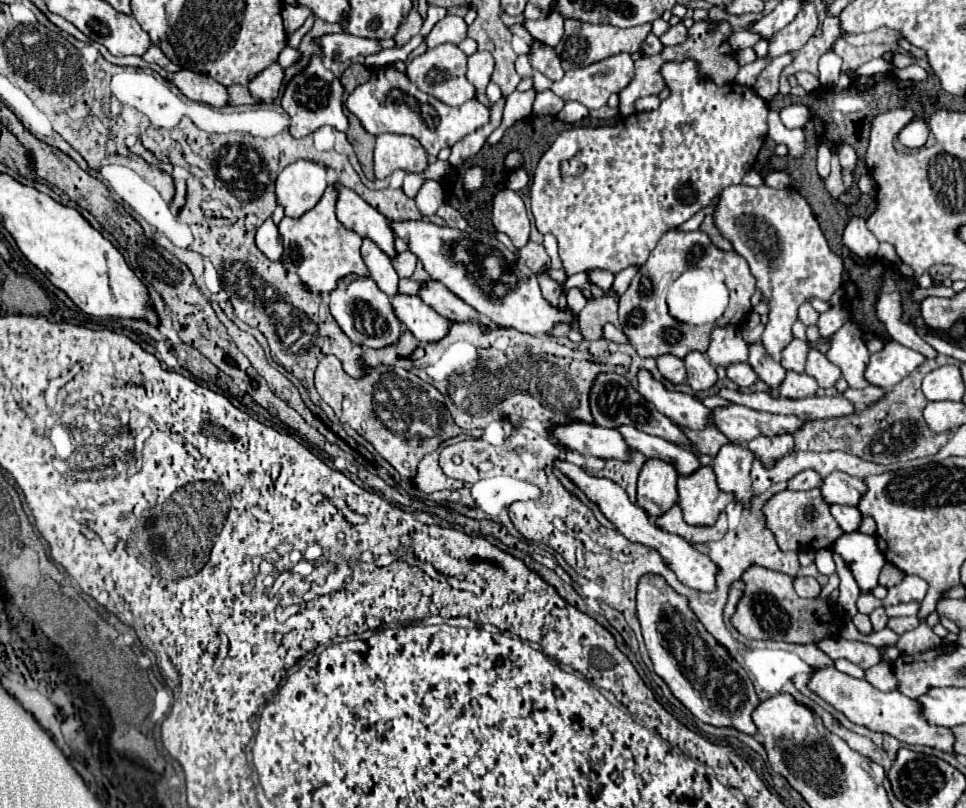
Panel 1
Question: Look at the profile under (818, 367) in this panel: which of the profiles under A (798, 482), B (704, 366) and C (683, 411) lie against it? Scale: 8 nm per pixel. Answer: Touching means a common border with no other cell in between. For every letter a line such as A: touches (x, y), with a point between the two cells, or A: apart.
A: apart
B: apart
C: apart

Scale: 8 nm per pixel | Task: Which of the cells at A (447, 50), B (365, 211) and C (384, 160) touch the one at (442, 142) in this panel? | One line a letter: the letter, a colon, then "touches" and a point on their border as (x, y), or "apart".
A: touches (433, 95)
B: apart
C: touches (406, 135)

